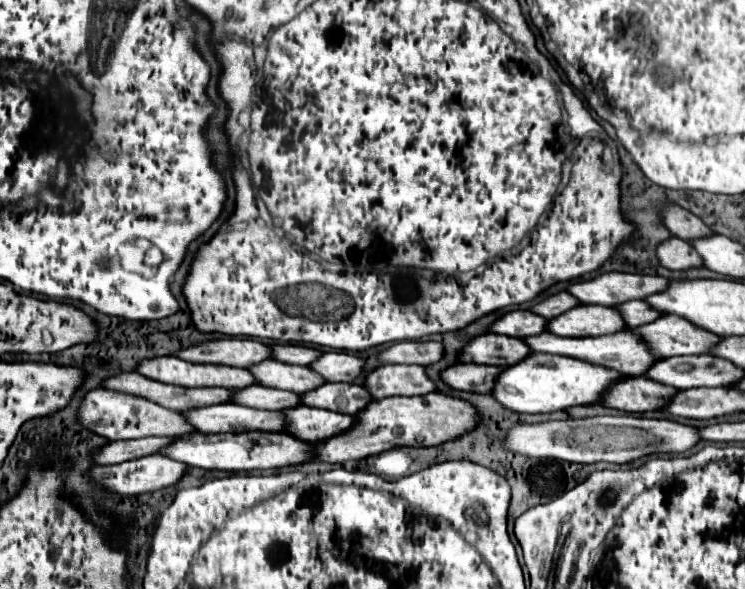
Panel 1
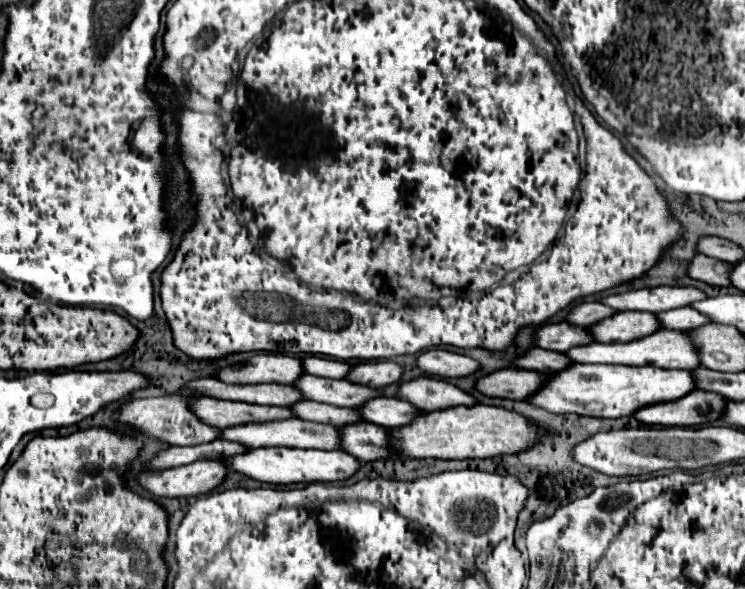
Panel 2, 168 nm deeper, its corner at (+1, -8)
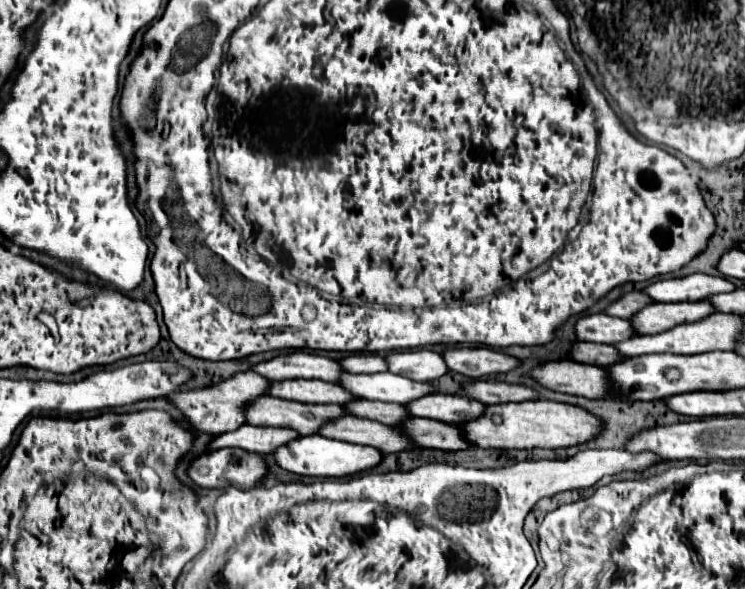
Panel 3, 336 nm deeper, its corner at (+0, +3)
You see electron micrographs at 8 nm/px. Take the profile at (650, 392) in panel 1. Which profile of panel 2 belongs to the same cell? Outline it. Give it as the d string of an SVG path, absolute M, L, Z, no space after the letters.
M692 390L690 394L672 400L638 408L632 416L642 424L652 426L696 426L718 420L724 408L724 398L714 392Z

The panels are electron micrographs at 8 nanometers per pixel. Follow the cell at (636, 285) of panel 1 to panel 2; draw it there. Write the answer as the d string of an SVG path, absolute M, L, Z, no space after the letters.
M656 286L656 288L640 288L626 290L622 294L610 294L600 302L610 306L616 312L622 310L642 310L642 312L664 312L672 308L688 306L696 300L706 298L706 294L698 288L680 288L680 286Z

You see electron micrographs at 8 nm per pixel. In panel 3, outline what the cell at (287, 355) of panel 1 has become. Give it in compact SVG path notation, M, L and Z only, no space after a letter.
M351 355L341 361L349 373L379 373L387 371L387 361L381 355Z

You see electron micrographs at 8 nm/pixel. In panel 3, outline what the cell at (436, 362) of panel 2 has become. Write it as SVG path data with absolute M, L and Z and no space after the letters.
M489 347L449 349L449 351L445 351L443 357L451 371L457 371L469 379L471 377L481 379L487 375L509 373L521 365L519 359L515 359L503 351L493 351Z

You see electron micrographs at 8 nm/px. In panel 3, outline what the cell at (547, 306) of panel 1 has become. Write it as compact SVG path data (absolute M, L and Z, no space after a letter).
M633 291L633 293L629 293L629 295L623 295L619 301L615 301L615 303L607 309L607 313L613 315L613 317L629 319L629 317L633 317L635 313L639 313L641 307L651 305L651 303L655 303L655 301L651 301L651 297L647 297L647 293L643 293L643 291Z

